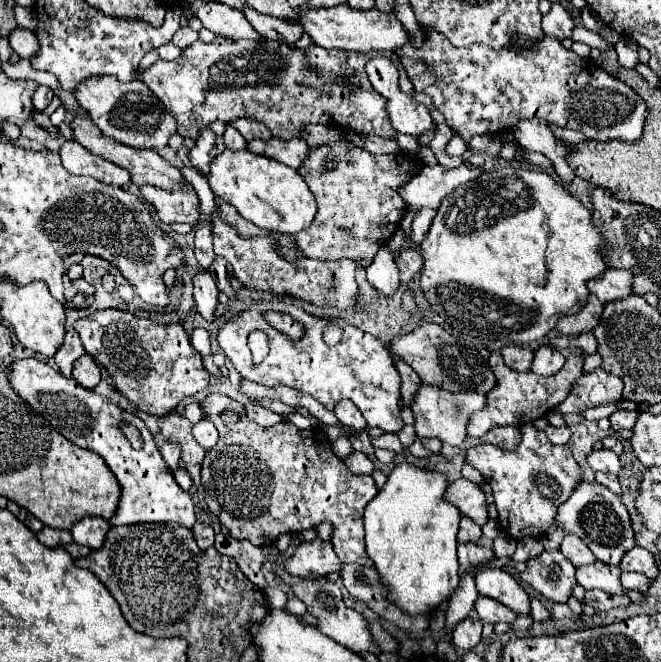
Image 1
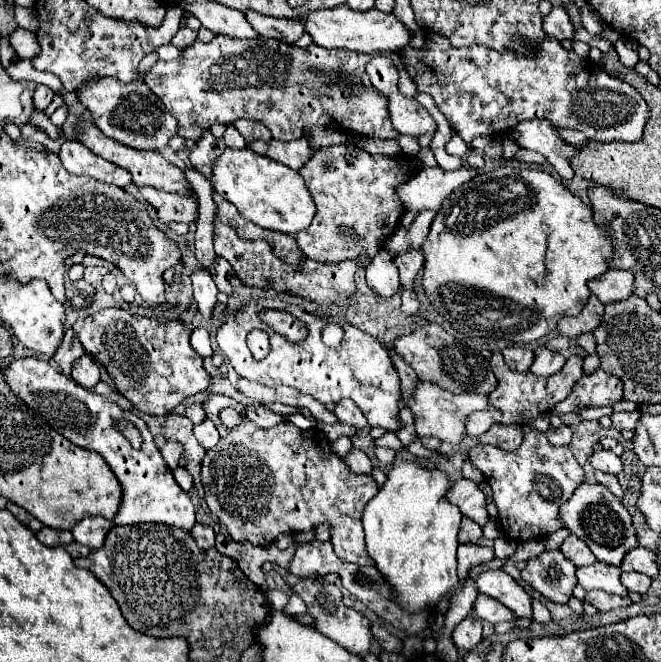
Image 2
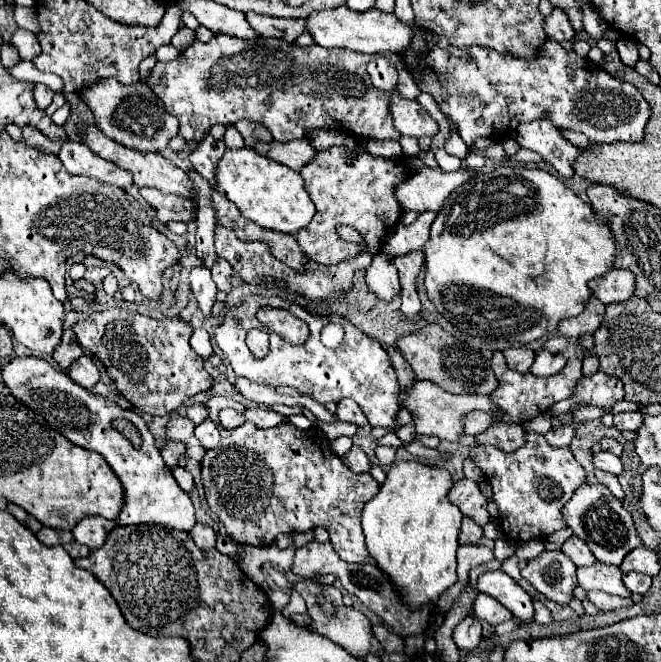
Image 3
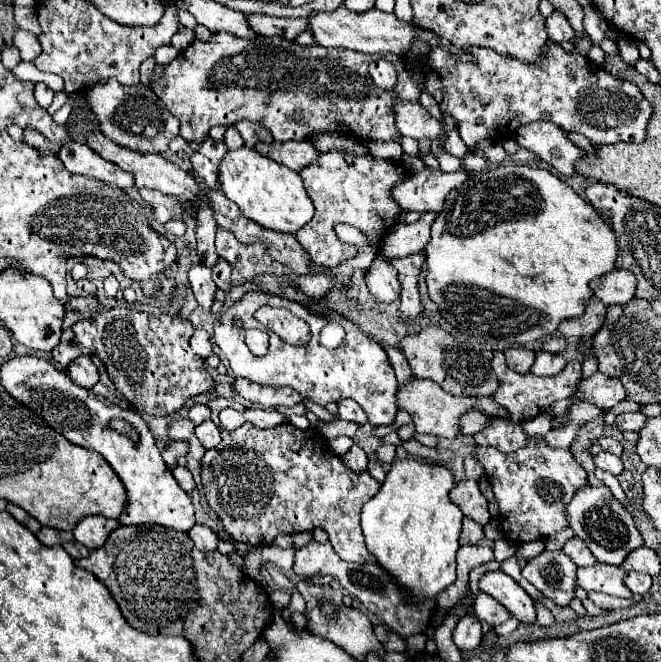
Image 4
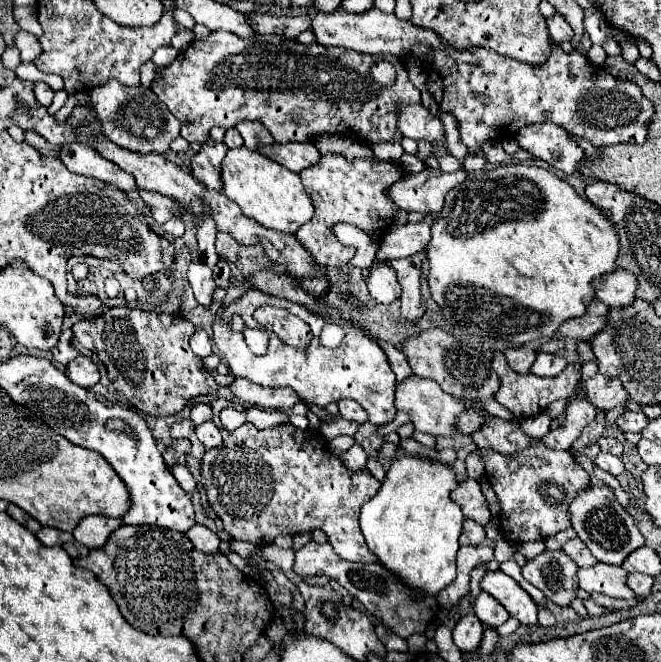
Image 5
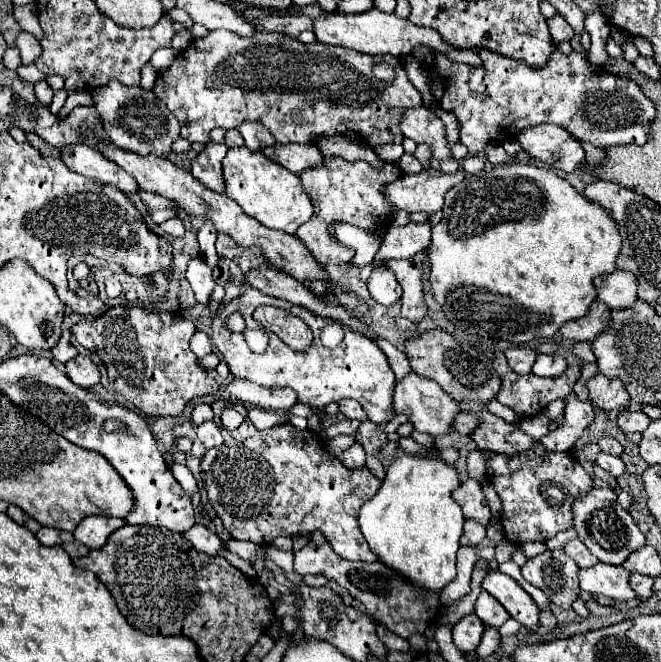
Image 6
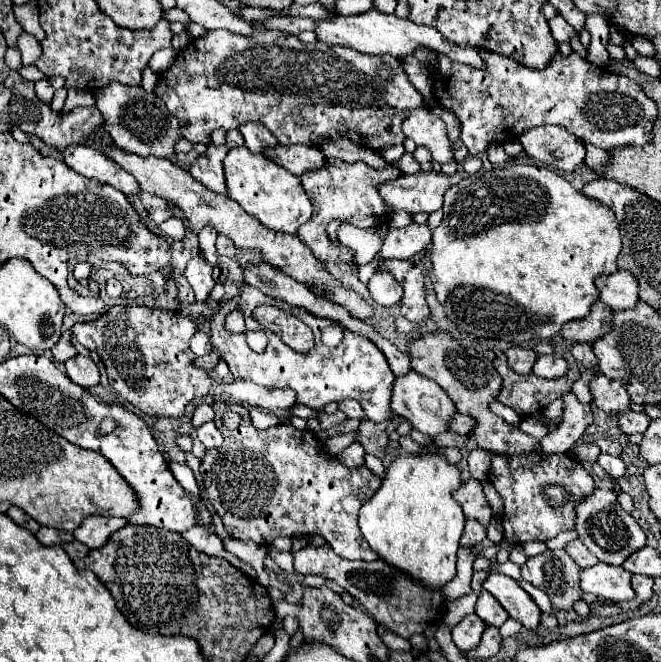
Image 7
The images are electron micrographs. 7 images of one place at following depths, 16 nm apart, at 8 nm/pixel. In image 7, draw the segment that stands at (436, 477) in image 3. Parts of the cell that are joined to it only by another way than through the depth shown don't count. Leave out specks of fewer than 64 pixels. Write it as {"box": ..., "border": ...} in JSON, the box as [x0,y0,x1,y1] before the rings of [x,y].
{"box":[360,442,466,588],"border":[[[436,442],[426,444],[418,454],[402,454],[394,458],[382,480],[382,486],[360,508],[360,530],[368,540],[370,548],[376,550],[382,560],[412,574],[412,578],[430,588],[440,588],[448,584],[456,576],[456,552],[460,548],[458,542],[466,522],[460,504],[452,498],[452,492],[460,486],[462,486],[460,468],[444,456],[442,448]]]}

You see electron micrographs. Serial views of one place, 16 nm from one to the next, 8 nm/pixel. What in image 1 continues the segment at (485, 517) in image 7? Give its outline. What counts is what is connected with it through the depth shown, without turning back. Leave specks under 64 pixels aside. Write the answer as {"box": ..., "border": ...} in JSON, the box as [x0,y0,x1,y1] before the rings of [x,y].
{"box":[446,478,488,526],"border":[[[460,478],[446,490],[446,500],[454,504],[464,516],[472,518],[478,526],[484,526],[488,522],[486,512],[486,498],[484,492],[478,488],[478,484]]]}

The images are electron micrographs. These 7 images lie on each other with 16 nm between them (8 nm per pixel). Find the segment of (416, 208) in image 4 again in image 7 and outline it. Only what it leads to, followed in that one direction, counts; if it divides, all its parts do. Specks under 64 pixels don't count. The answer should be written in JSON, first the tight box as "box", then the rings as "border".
{"box":[378,172,460,214],"border":[[[420,172],[420,174],[404,174],[396,178],[394,182],[384,182],[378,186],[378,194],[382,202],[386,204],[388,212],[428,212],[432,214],[434,210],[442,208],[442,196],[446,188],[452,184],[460,182],[460,174],[454,174],[448,178],[446,174],[436,174],[436,172]]]}

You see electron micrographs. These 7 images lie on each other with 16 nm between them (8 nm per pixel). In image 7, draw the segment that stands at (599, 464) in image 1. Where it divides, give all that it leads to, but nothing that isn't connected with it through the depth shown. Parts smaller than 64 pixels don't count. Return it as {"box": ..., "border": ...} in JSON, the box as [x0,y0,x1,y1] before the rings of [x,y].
{"box":[598,454,626,480],"border":[[[600,454],[598,464],[616,480],[626,474],[626,464],[624,464],[622,458],[616,458],[616,456],[610,456],[610,454]]]}

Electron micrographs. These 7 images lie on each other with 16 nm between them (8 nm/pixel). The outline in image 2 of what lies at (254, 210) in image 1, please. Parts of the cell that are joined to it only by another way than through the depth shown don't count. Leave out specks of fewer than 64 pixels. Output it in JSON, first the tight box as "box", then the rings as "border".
{"box":[212,148,316,234],"border":[[[226,148],[226,152],[214,164],[212,188],[218,194],[226,196],[246,220],[252,220],[260,228],[296,234],[302,228],[306,228],[316,214],[316,206],[310,198],[310,192],[306,190],[302,176],[280,162],[250,152],[250,148],[242,150]]]}

